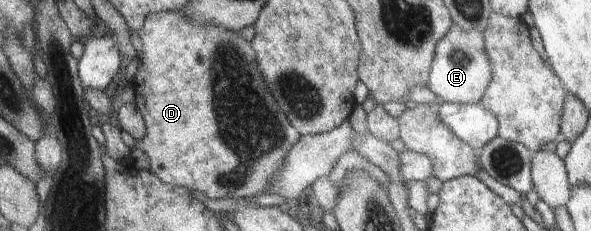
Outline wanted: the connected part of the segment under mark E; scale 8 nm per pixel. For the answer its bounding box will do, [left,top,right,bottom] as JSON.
[428,24,493,103]

